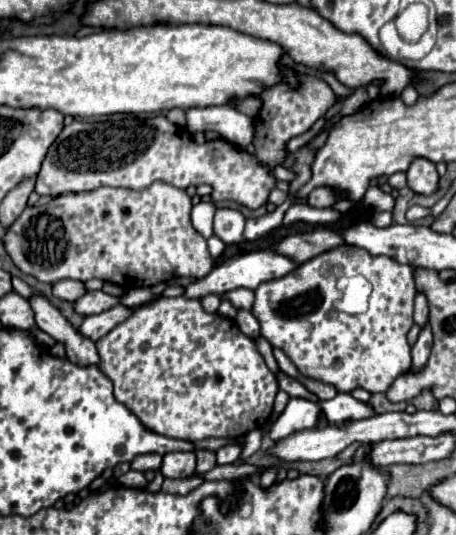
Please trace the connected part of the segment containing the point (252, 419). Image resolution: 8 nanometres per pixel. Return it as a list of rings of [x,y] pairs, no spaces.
[[[158,298],[152,304],[146,304],[138,310],[134,310],[124,322],[120,322],[116,328],[112,328],[106,336],[102,336],[100,340],[96,340],[96,348],[98,348],[98,356],[100,356],[100,364],[98,368],[112,380],[114,384],[114,398],[122,404],[126,404],[140,420],[146,428],[164,434],[164,436],[172,436],[172,438],[184,438],[184,440],[206,440],[206,438],[238,438],[238,436],[246,436],[250,430],[254,428],[262,428],[270,414],[272,414],[272,406],[274,406],[274,398],[278,392],[278,382],[276,376],[268,370],[264,358],[260,356],[260,352],[256,350],[256,344],[252,338],[244,336],[240,332],[240,328],[236,328],[236,322],[230,318],[224,318],[220,314],[210,314],[202,308],[202,304],[198,300],[192,298]]]

